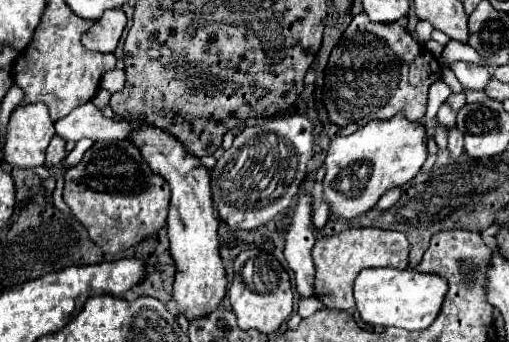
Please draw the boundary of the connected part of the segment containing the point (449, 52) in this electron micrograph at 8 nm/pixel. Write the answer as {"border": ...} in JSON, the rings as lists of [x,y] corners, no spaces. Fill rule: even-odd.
{"border":[[[450,41],[450,43],[444,47],[444,51],[442,51],[442,55],[440,55],[438,59],[440,59],[440,67],[442,67],[442,69],[450,69],[452,63],[456,63],[456,61],[486,65],[470,45],[458,43],[458,41]]]}

